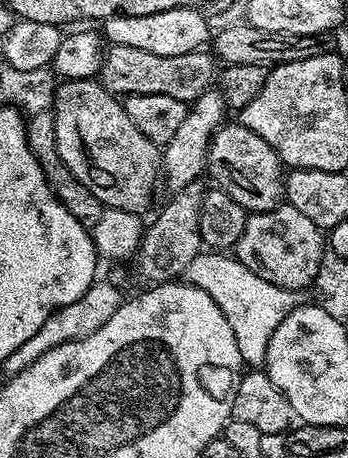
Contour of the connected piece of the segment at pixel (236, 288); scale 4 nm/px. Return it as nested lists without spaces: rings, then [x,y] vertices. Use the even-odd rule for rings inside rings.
[[[236,258],[229,260],[205,260],[199,264],[201,280],[199,287],[207,290],[211,298],[217,300],[217,305],[224,308],[227,322],[233,326],[235,346],[241,348],[241,336],[249,336],[249,332],[265,332],[265,328],[273,332],[283,318],[287,318],[290,308],[299,303],[296,291],[280,288],[274,284],[266,284],[263,278],[255,274],[255,270],[242,268]]]

